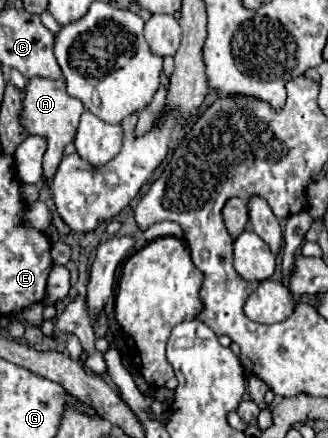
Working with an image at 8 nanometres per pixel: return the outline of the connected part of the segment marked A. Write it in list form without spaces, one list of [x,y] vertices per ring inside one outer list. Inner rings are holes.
[[[30,78],[24,88],[24,102],[22,102],[22,114],[20,124],[24,126],[26,134],[40,136],[46,140],[46,154],[42,164],[42,184],[50,186],[52,178],[56,176],[64,146],[74,140],[76,126],[80,120],[80,114],[84,112],[84,104],[78,98],[72,98],[66,88],[62,88],[64,82],[50,80],[50,78]]]

